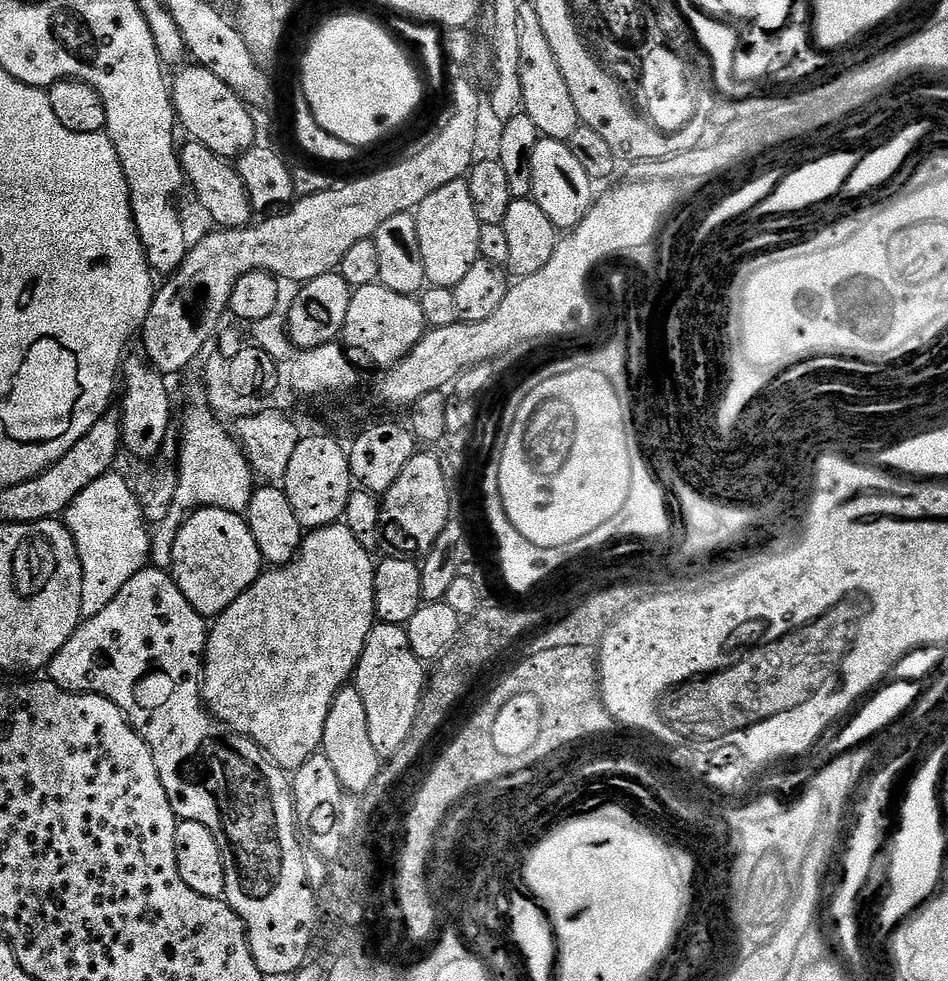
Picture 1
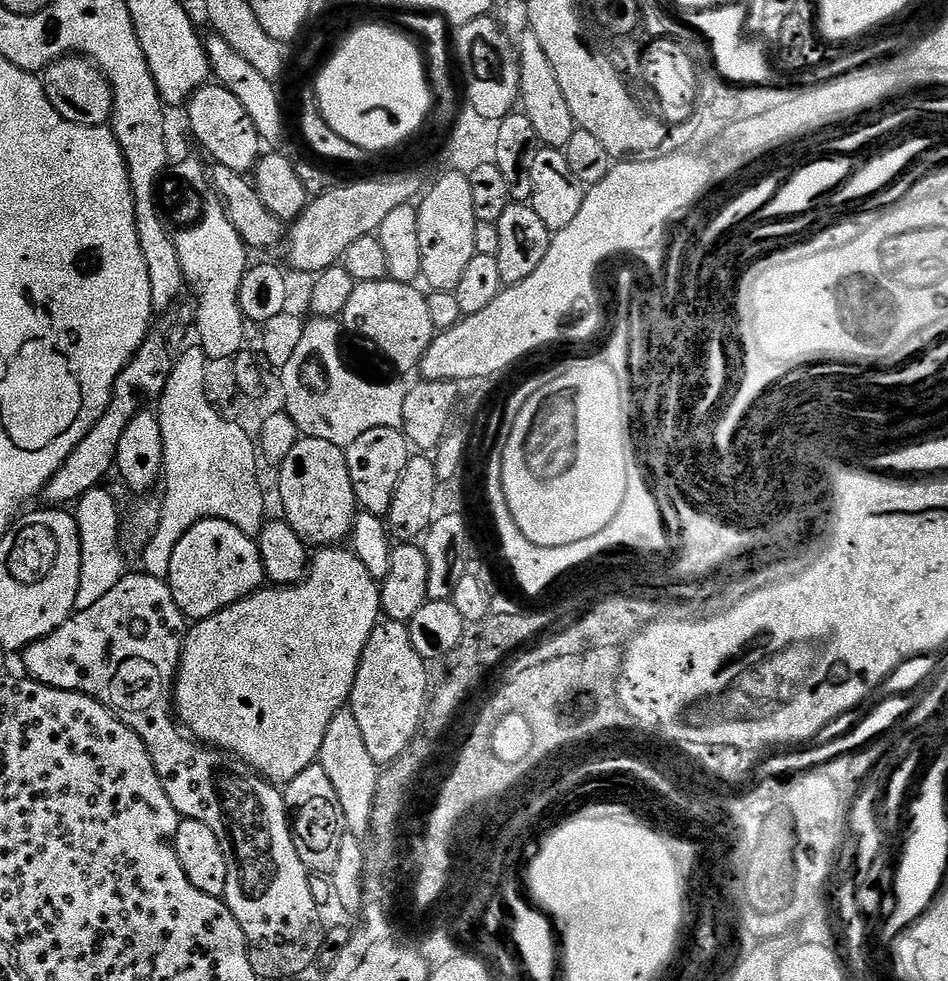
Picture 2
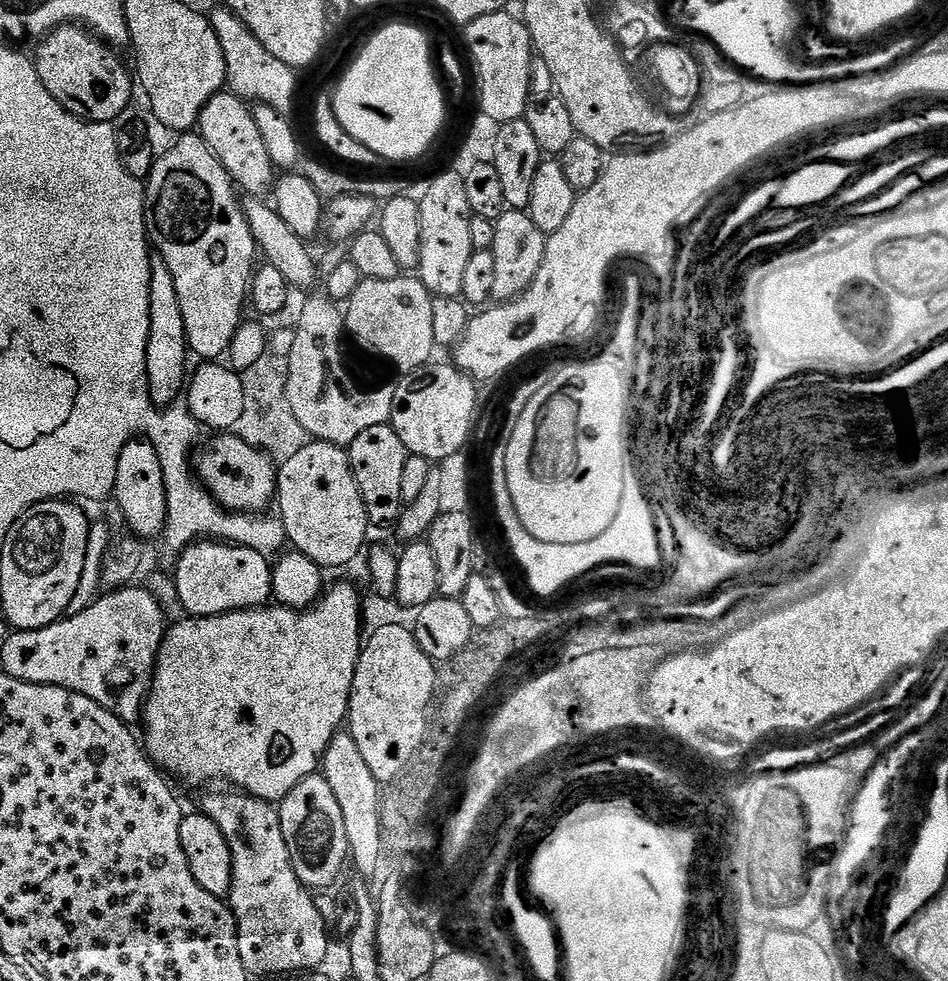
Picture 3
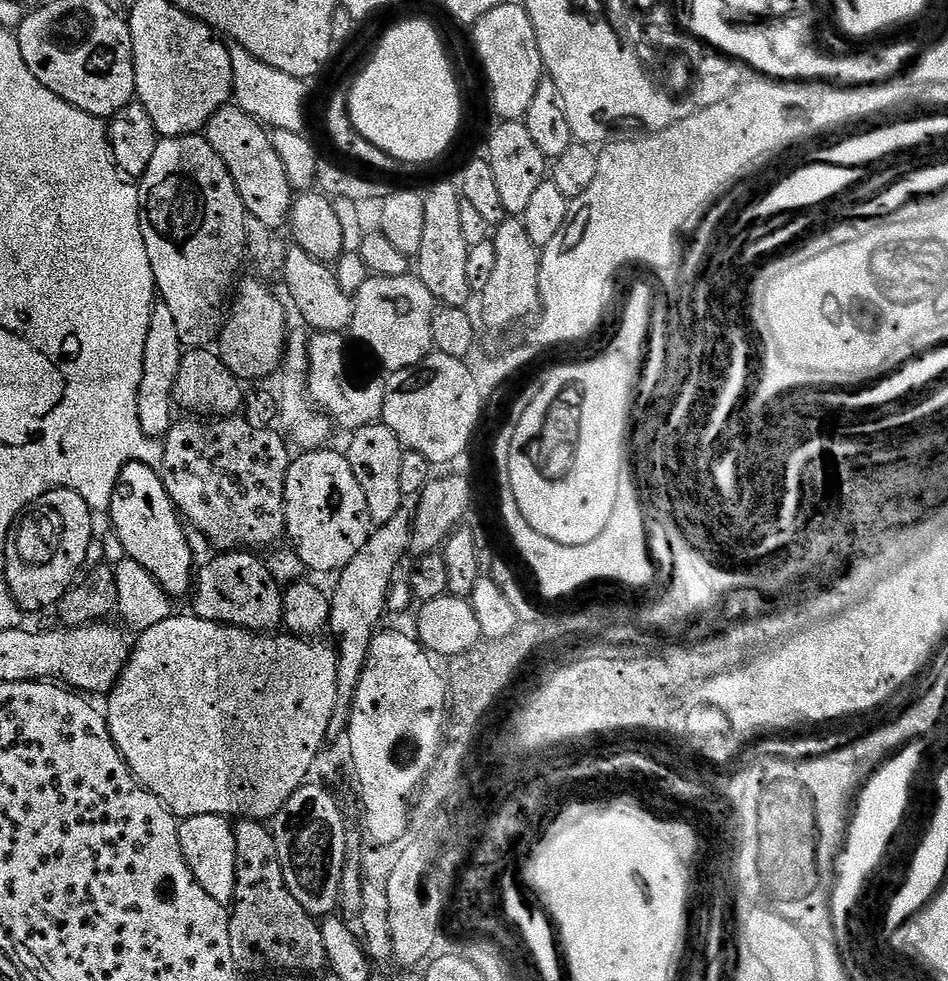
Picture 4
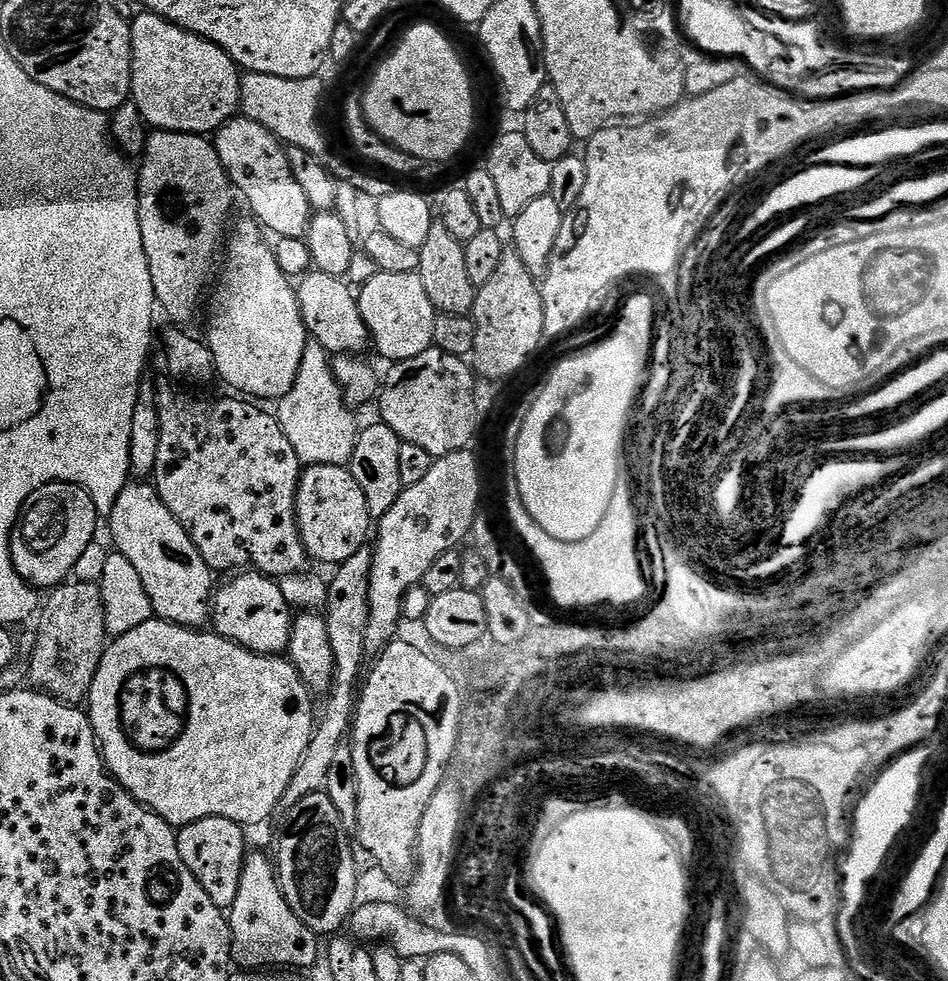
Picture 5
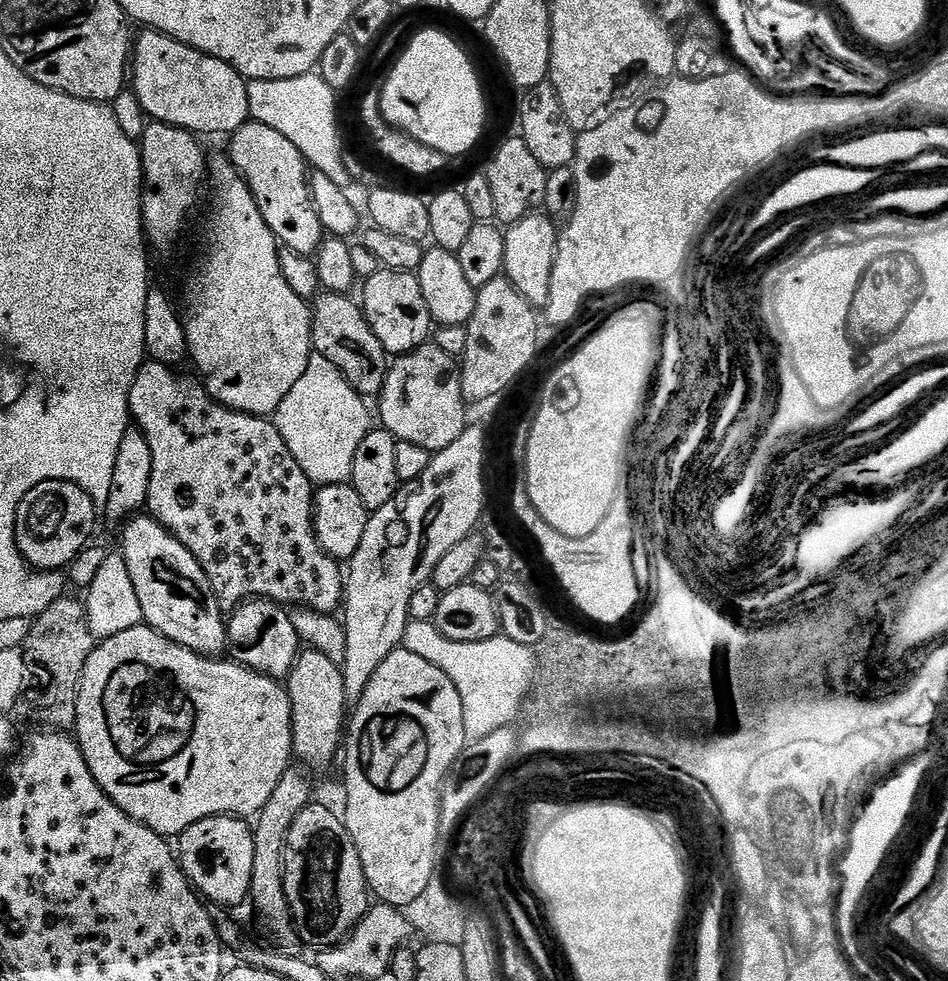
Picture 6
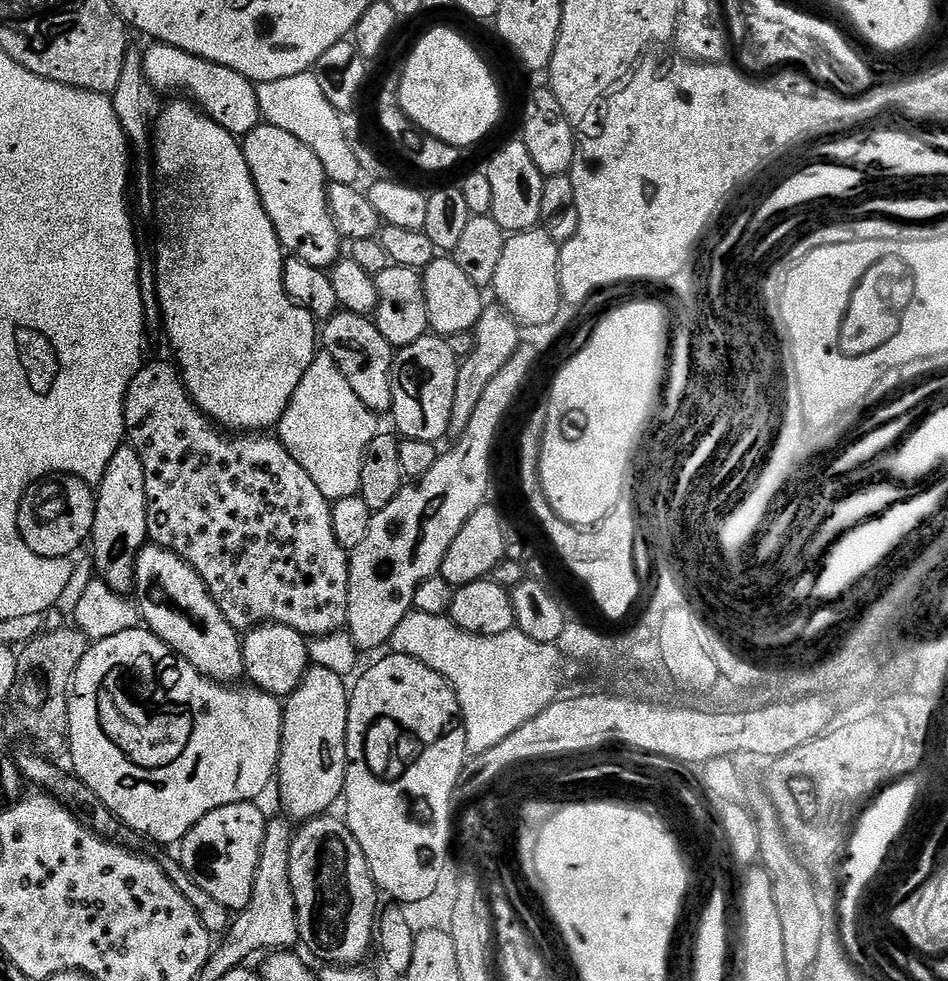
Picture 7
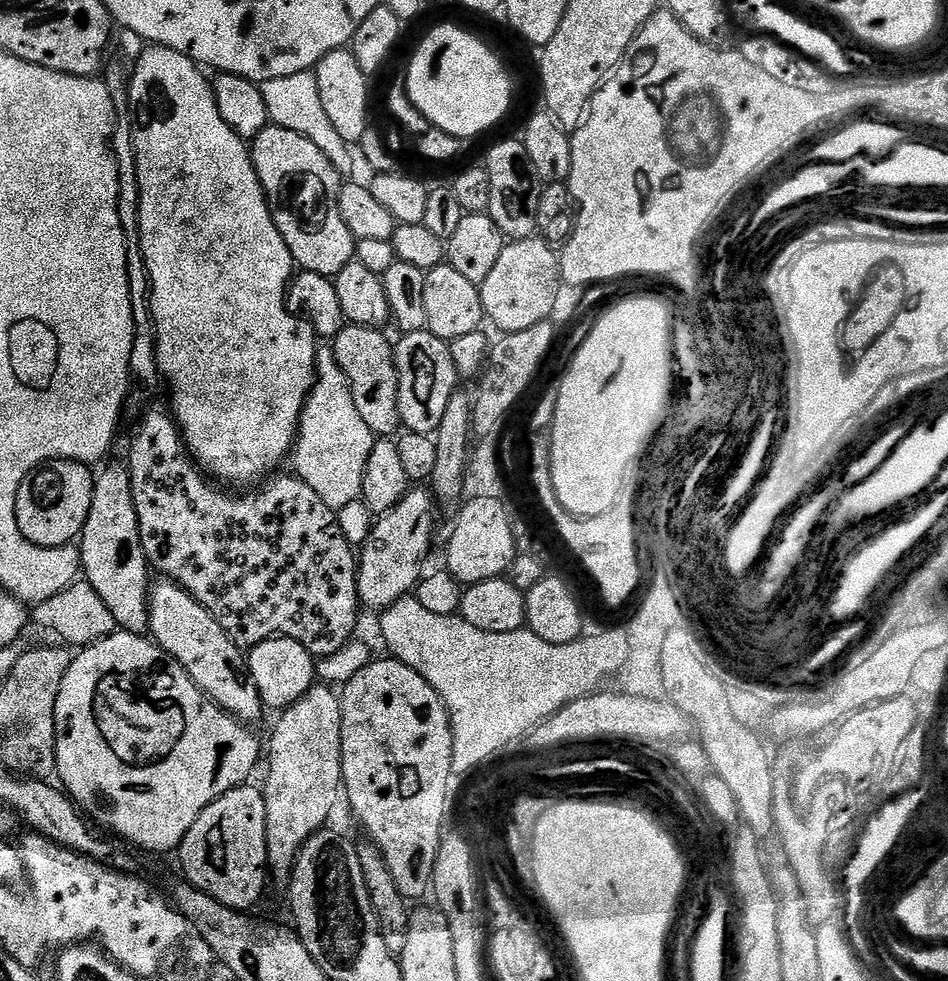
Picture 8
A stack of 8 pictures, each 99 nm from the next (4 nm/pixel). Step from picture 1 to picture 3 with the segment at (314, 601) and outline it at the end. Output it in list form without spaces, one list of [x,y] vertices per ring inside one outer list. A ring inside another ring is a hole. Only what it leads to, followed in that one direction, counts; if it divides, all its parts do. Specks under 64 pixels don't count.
[[[336,584],[311,608],[297,610],[279,606],[247,608],[237,612],[223,612],[217,616],[194,616],[180,618],[164,633],[164,645],[156,659],[156,671],[152,673],[152,683],[144,702],[142,744],[152,763],[169,777],[177,776],[188,784],[204,784],[207,780],[229,780],[229,785],[239,791],[256,796],[259,800],[279,802],[284,799],[298,782],[313,775],[321,767],[330,742],[345,727],[348,718],[348,703],[352,697],[352,683],[356,673],[356,663],[360,657],[362,635],[360,636],[360,592],[352,584]]]

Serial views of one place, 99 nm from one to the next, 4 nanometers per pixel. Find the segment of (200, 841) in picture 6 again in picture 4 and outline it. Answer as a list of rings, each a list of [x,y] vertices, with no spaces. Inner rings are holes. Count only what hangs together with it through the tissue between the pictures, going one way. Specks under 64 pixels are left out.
[[[198,814],[189,820],[180,820],[178,842],[182,846],[182,858],[190,866],[190,874],[214,898],[214,902],[228,906],[236,899],[236,871],[238,870],[238,846],[233,821],[218,814]]]

